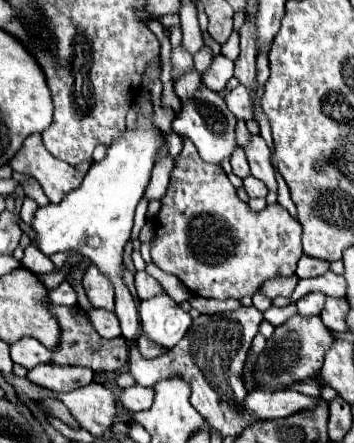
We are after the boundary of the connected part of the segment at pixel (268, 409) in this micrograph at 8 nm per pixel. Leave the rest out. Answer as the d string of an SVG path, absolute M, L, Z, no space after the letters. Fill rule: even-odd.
M253 388L245 398L245 412L259 420L285 418L299 410L315 408L317 400L293 390L261 390Z

